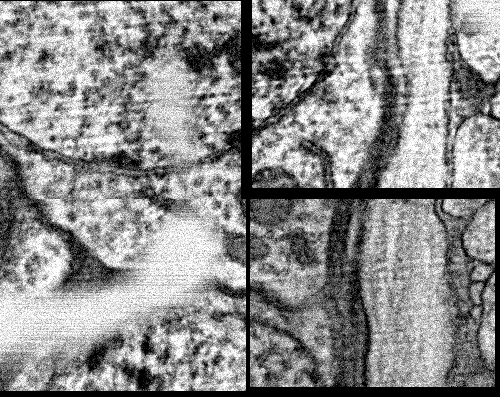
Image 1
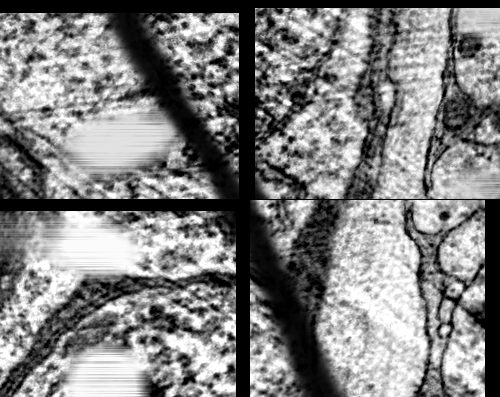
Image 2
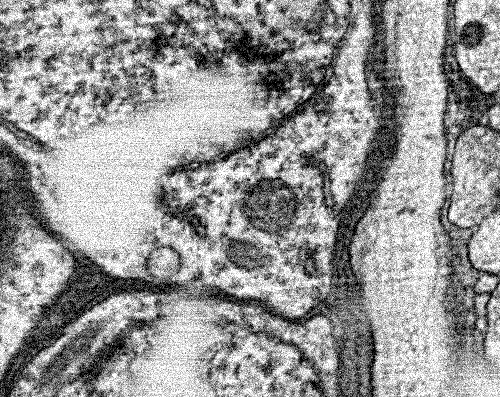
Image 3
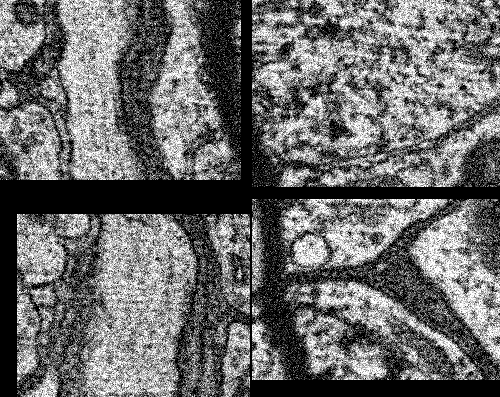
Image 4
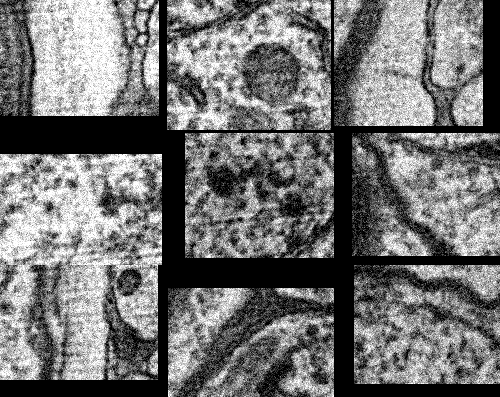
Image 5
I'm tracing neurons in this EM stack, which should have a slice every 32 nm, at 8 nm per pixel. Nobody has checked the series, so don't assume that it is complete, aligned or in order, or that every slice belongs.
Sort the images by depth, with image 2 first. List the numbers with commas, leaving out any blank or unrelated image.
2, 5, 1, 3, 4

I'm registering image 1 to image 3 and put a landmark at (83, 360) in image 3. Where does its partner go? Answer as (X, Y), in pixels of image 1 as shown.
(78, 353)

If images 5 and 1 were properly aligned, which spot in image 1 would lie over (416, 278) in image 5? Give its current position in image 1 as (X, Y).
(225, 285)

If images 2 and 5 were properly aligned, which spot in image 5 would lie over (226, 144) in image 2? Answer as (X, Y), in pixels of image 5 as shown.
(286, 245)

